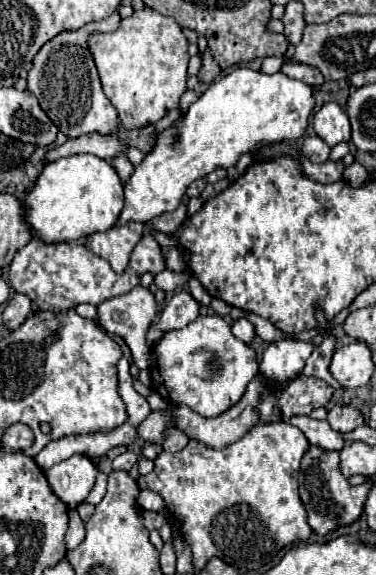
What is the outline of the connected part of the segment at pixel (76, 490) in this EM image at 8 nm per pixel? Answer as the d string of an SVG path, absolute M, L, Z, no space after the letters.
M73 455L45 471L51 489L59 499L63 499L63 503L67 503L69 509L77 509L77 505L87 499L97 473L95 463L85 455Z

